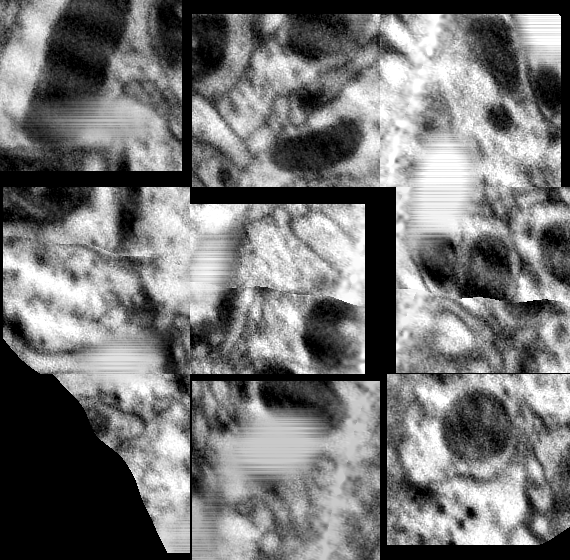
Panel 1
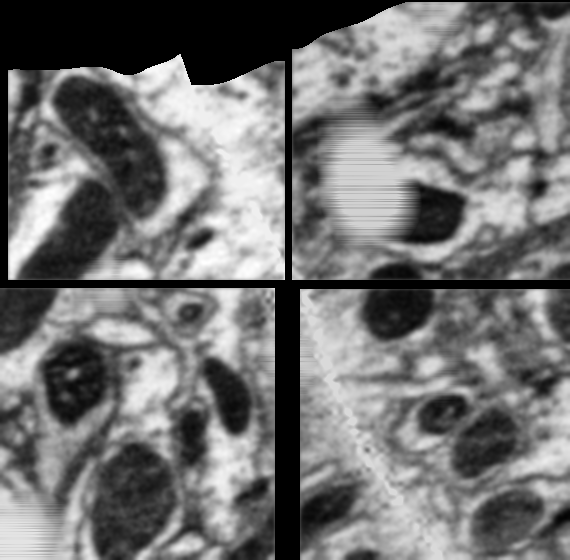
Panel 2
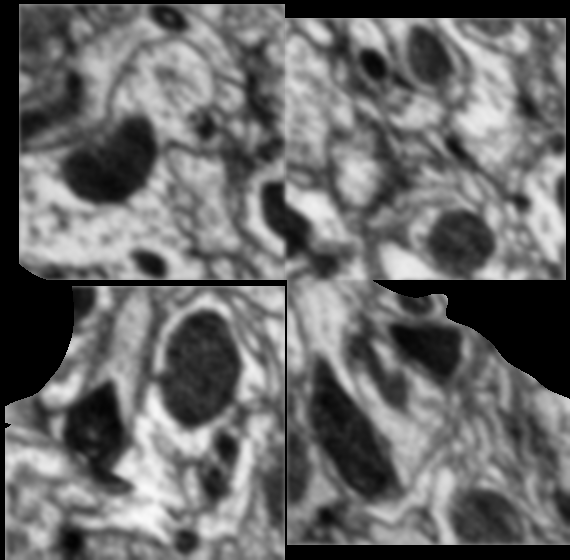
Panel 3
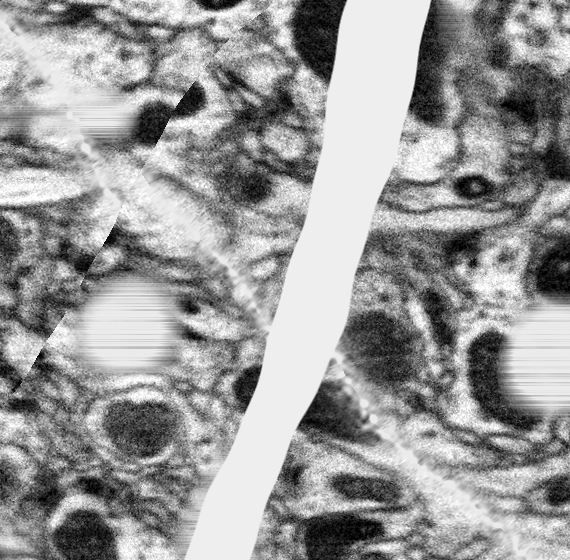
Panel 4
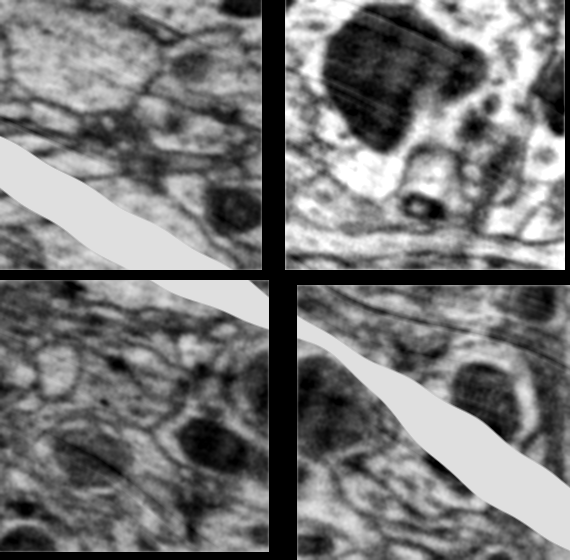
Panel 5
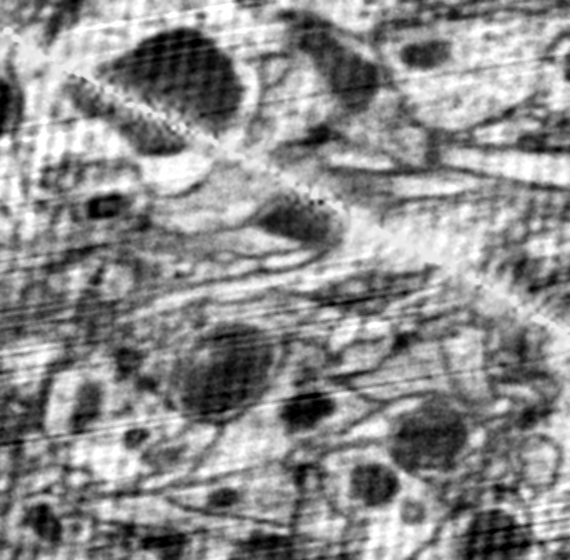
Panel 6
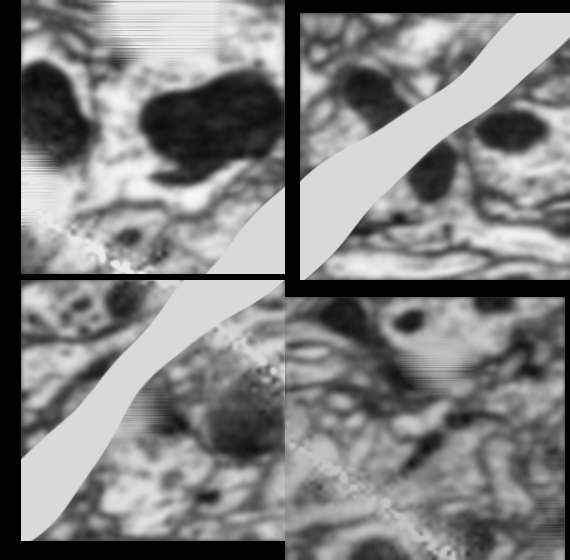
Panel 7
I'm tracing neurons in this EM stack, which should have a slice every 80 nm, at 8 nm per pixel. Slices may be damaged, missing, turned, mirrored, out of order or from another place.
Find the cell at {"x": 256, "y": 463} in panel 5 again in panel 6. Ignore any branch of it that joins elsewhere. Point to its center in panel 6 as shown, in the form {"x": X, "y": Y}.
{"x": 301, "y": 403}

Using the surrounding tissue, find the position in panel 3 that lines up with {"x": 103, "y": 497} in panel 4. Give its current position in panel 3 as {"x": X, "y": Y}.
{"x": 567, "y": 499}

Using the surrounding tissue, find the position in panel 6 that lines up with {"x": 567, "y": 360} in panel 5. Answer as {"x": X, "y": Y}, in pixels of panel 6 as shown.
{"x": 8, "y": 369}

